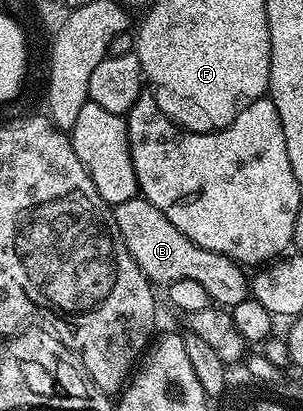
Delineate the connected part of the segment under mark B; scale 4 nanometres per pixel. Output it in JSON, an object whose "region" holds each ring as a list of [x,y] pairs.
{"region":[[[142,197],[122,201],[122,205],[114,208],[114,214],[126,249],[132,254],[134,261],[140,266],[149,283],[167,285],[183,279],[198,281],[198,285],[202,285],[202,289],[206,289],[206,293],[212,298],[213,304],[224,309],[230,309],[234,305],[238,305],[238,301],[249,298],[250,279],[247,274],[244,276],[245,268],[241,264],[236,263],[230,257],[222,257],[222,253],[214,253],[210,249],[202,249],[198,245],[194,245],[194,241],[190,241],[190,237],[186,237],[186,233],[174,229],[174,225],[170,225],[168,218],[158,209],[154,209],[154,205],[150,205],[150,201],[146,201]]]}

